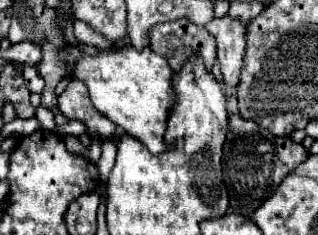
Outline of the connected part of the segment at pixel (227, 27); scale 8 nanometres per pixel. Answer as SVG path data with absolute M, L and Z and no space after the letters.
M227 16L215 18L205 26L217 40L217 58L221 62L223 82L229 86L239 84L243 58L245 58L245 42L247 42L247 24L241 20L229 20Z

